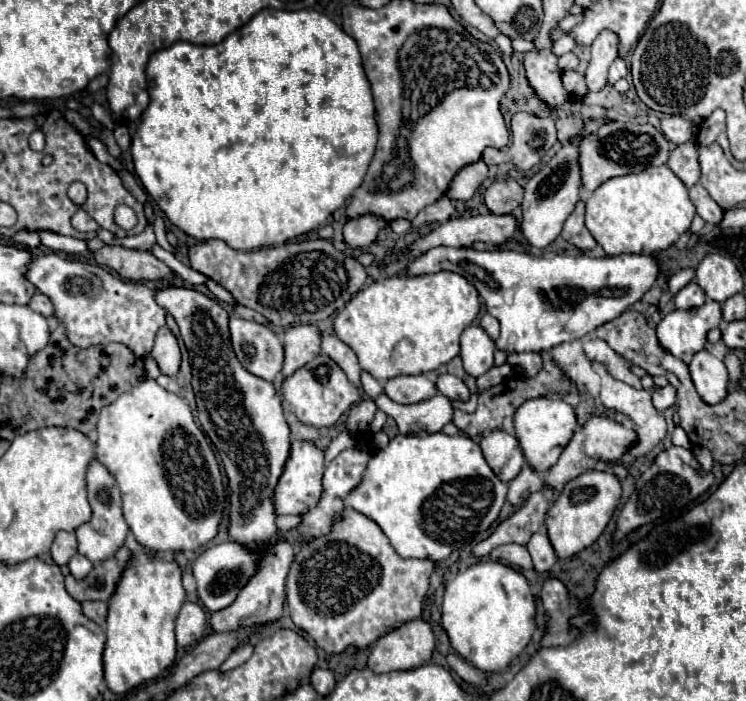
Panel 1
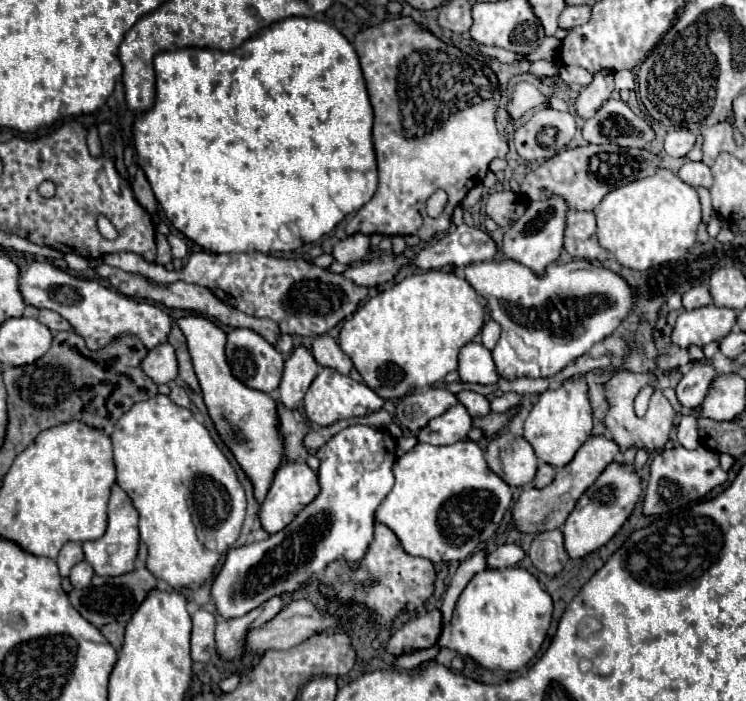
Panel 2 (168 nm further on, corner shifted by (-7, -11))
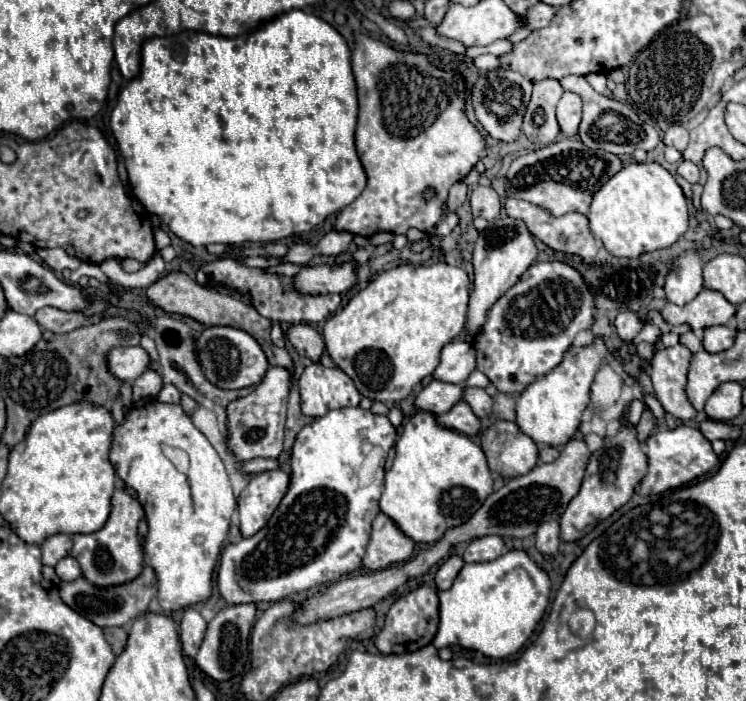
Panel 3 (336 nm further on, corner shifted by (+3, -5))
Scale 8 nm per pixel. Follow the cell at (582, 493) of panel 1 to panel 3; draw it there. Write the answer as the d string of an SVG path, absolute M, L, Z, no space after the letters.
M620 427L616 437L606 437L604 447L594 451L590 457L580 493L568 503L566 511L560 517L562 541L574 535L580 535L582 539L584 537L582 531L586 531L590 525L596 525L598 521L608 519L616 509L626 505L644 473L646 473L646 455L642 451L640 441L636 439L634 427Z

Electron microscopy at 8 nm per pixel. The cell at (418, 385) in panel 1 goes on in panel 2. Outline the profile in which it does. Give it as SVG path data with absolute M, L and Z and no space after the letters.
M426 389L406 395L396 411L396 421L410 429L414 435L428 425L430 419L446 413L450 407L458 405L458 397L448 389Z

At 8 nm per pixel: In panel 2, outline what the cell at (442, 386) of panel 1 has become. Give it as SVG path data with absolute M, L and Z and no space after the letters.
M462 391L462 393L458 393L458 401L468 409L468 413L470 413L474 419L490 413L490 401L488 401L484 395L480 395L480 393Z

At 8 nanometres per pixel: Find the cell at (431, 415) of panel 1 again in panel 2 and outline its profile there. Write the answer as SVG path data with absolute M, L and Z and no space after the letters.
M464 405L450 407L444 415L432 419L420 433L418 439L432 445L452 445L456 441L468 439L472 429L472 417Z

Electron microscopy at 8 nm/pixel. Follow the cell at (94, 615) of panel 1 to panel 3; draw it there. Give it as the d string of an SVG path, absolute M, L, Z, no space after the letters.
M108 627L108 629L104 629L104 637L106 637L106 641L110 643L110 647L112 647L112 651L116 655L124 649L126 639L128 639L128 635L126 635L126 631L122 627Z

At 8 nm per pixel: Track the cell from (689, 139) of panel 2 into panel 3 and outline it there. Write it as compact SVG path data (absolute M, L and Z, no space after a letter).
M672 125L664 131L664 145L684 151L688 145L688 129L682 125Z

